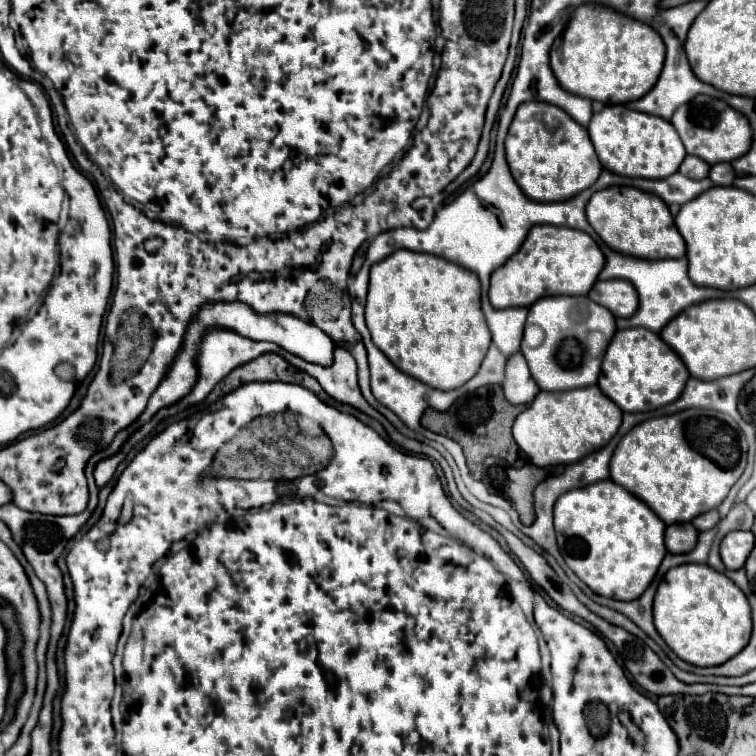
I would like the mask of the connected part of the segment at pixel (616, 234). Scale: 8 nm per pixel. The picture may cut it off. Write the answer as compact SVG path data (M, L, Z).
M635 187L601 189L587 203L587 219L599 237L617 253L627 253L641 259L685 257L685 241L681 239L667 205L653 193Z

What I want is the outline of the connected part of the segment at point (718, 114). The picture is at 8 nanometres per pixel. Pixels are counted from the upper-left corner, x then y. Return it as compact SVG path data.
M697 95L693 101L677 107L677 111L671 117L671 125L679 133L687 155L695 155L709 165L721 163L721 161L735 161L745 151L749 151L753 143L753 131L749 125L749 119L741 115L737 109L729 107L723 99L711 97L711 95Z

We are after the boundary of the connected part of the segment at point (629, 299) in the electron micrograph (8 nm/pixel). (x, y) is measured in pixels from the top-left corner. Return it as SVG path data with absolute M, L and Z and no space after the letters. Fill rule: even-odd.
M625 279L597 281L589 291L589 299L607 307L615 317L629 317L637 309L637 291Z

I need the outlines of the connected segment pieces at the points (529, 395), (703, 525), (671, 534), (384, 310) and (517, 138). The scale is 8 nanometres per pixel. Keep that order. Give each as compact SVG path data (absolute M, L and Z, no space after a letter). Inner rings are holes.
M521 351L511 355L505 365L505 379L501 383L505 399L513 405L525 405L535 399L539 393L537 383L533 383L533 377L529 375L529 367L525 363L525 357Z
M711 509L711 511L701 513L699 517L695 517L691 523L693 523L699 531L707 531L707 529L713 529L713 527L717 525L717 521L719 521L719 513L717 513L717 509Z
M673 523L665 529L665 545L671 553L689 553L697 543L699 531L691 523Z
M397 249L371 267L369 293L365 303L365 321L373 343L391 359L397 369L419 379L433 389L457 389L465 385L479 369L491 343L489 329L479 303L481 283L477 275L461 269L457 263L429 253Z
M527 101L517 109L505 139L505 151L513 179L533 201L571 199L585 187L591 187L601 173L587 129L561 107L543 101Z

